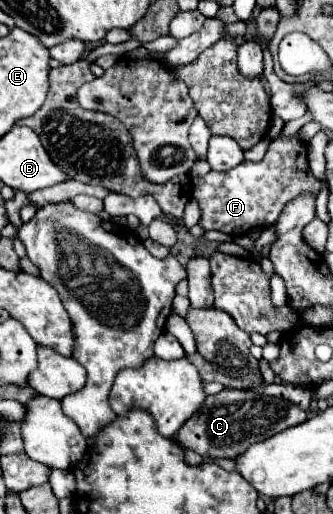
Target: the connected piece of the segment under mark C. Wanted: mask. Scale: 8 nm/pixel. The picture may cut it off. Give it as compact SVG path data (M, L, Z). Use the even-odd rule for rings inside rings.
M224 389L218 395L206 397L206 403L198 411L198 415L194 415L194 419L188 419L184 427L178 431L176 441L184 449L196 451L202 457L234 459L234 455L240 455L242 451L246 451L246 447L262 439L268 439L270 435L276 435L288 427L304 423L306 419L308 419L308 411L300 409L298 405L286 399L252 393L252 391Z

